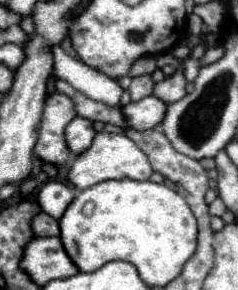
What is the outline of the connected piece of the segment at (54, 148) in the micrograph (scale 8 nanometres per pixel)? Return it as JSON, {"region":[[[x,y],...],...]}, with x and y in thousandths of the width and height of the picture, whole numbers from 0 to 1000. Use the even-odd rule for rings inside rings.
{"region":[[[235,317],[193,338],[168,469],[143,510],[160,545],[210,566],[235,566],[235,572],[277,566],[294,517],[269,483],[269,448],[303,407],[319,407],[319,379],[286,331]]]}

